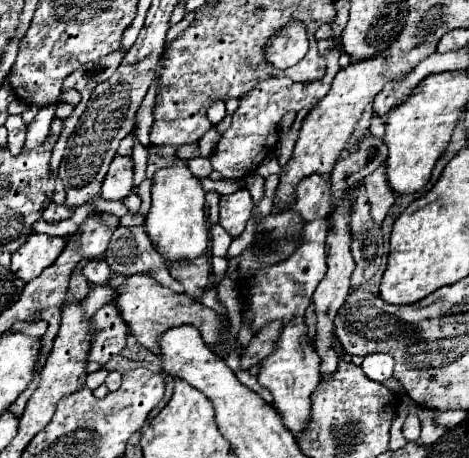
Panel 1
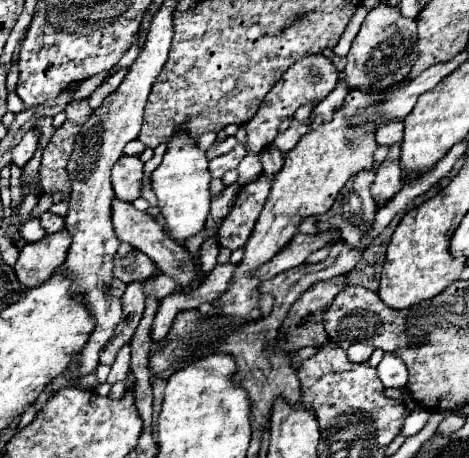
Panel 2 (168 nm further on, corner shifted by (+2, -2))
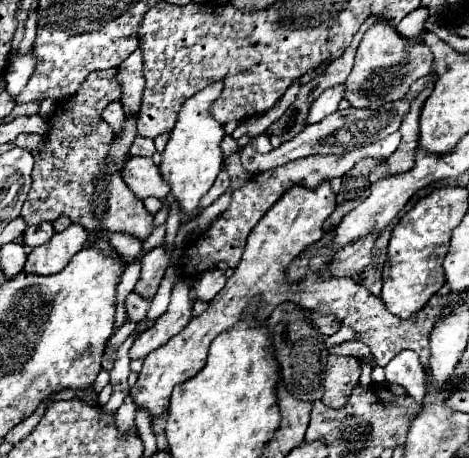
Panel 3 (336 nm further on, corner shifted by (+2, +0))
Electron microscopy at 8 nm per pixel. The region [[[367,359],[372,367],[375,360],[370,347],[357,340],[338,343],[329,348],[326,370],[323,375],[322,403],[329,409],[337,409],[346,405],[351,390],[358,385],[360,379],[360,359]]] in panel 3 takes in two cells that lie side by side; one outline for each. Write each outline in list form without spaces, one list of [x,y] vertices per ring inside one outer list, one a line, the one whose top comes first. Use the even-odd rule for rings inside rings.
[[[355,339],[331,346],[331,348],[329,348],[329,354],[335,356],[355,356],[355,358],[358,359],[367,359],[372,367],[375,366],[375,360],[372,357],[370,347],[362,342],[357,342]]]
[[[329,354],[323,375],[322,403],[329,409],[346,405],[351,390],[358,385],[361,361],[355,356],[335,356]]]

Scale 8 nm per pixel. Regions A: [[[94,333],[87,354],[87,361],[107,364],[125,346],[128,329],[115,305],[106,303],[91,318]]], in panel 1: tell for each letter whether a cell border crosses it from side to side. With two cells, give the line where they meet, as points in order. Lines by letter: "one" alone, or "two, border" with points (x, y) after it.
A: one

